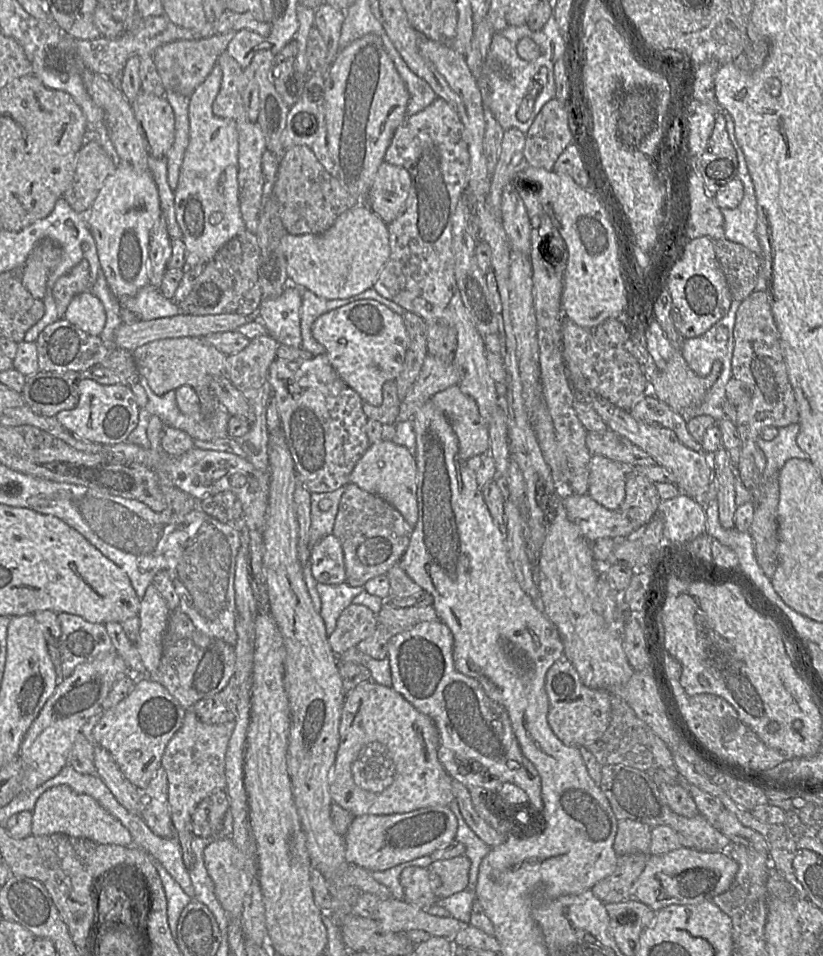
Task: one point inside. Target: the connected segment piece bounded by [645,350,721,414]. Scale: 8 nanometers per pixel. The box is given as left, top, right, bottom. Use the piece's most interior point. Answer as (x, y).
(676, 385)

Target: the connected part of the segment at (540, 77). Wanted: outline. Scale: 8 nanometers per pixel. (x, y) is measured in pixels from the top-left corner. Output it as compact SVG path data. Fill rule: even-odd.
M554 11L546 24L538 31L532 31L526 24L508 25L500 32L504 37L514 42L509 48L494 49L492 66L487 70L487 104L504 131L511 128L526 134L536 115L542 107L556 96L554 81L554 63L558 59L568 62L568 45L560 32ZM524 37L531 38L542 49L542 55L535 61L522 59L516 50L516 44Z

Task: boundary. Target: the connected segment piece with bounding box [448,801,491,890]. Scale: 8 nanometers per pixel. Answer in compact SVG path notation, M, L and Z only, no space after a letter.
M456 801L451 802L448 806L454 812L458 820L458 828L455 840L465 845L466 851L464 855L467 856L471 861L469 884L467 890L475 890L478 880L480 863L483 858L488 854L491 847L488 846L484 841L482 841L470 829L470 827L464 821Z

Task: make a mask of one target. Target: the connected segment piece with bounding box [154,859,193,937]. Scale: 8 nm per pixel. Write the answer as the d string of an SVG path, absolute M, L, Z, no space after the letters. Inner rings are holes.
M154 859L154 865L157 868L165 890L168 923L172 935L175 937L177 921L183 909L193 900L193 898L184 892L181 886L173 879L160 862Z

